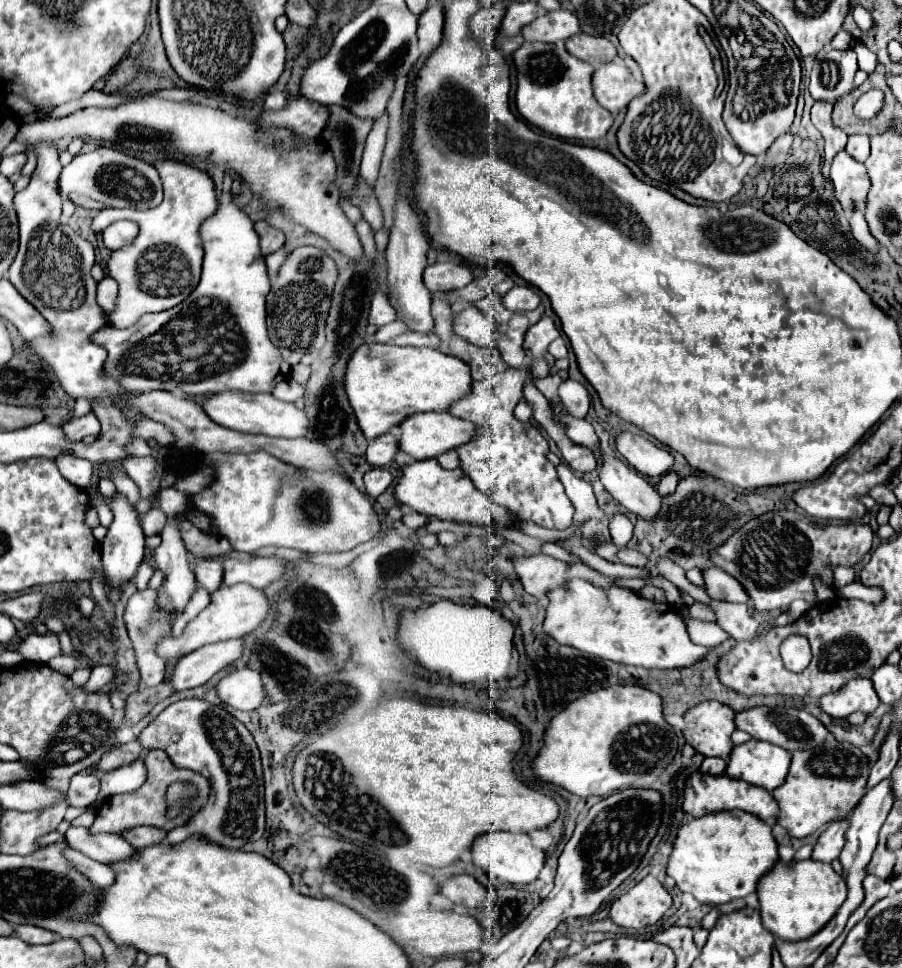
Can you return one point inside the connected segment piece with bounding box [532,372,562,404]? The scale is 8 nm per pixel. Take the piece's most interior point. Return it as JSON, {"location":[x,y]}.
{"location":[548,386]}

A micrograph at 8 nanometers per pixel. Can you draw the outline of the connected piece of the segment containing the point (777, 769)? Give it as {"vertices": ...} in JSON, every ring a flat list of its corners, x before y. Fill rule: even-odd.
{"vertices":[[748,740,732,748,732,756,728,758,726,766,726,776,762,786,768,792,772,792,784,782,788,766,790,766,788,750,776,748,774,744,762,740]]}

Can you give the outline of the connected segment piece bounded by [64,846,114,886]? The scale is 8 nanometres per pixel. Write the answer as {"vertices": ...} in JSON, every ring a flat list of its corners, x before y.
{"vertices":[[68,846,64,848,64,856,72,862,72,866,74,866,80,874,84,874,84,876,86,876,88,880,92,880,94,884,106,886,106,884,112,884,112,882,114,882,114,872,108,870,106,864,96,862,96,860,92,860,92,858,80,854,80,852,74,852,74,850,68,848]]}

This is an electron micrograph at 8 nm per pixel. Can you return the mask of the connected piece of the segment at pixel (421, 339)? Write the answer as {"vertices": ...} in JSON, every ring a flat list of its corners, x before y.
{"vertices":[[408,332,394,340,394,344,400,344,400,346,412,344,412,346,432,346,432,348,438,348,438,342,440,338,436,334,418,334,418,332]]}

